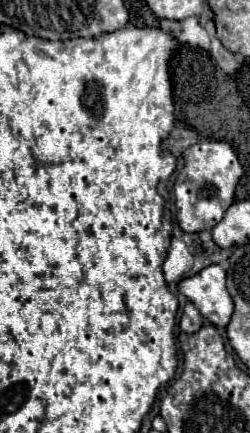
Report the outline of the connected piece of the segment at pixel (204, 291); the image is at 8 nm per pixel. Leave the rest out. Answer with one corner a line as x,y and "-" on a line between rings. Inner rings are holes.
208,265
200,273
182,279
178,291
186,295
212,325
228,325
234,313
234,301
226,289
226,271
220,265

